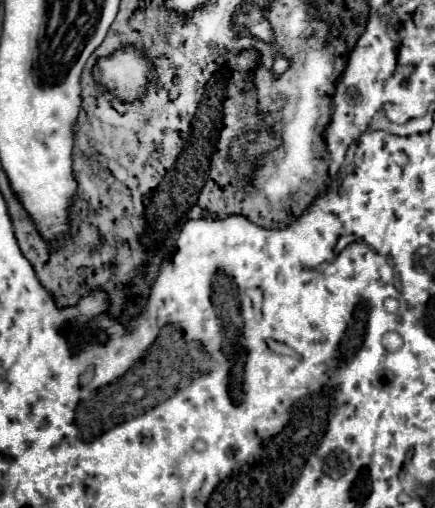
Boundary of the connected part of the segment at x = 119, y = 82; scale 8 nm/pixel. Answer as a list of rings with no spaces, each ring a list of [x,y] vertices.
[[[132,48],[116,50],[110,58],[100,58],[94,66],[94,76],[114,94],[120,94],[122,102],[132,102],[144,94],[144,82],[148,82],[150,60]]]

